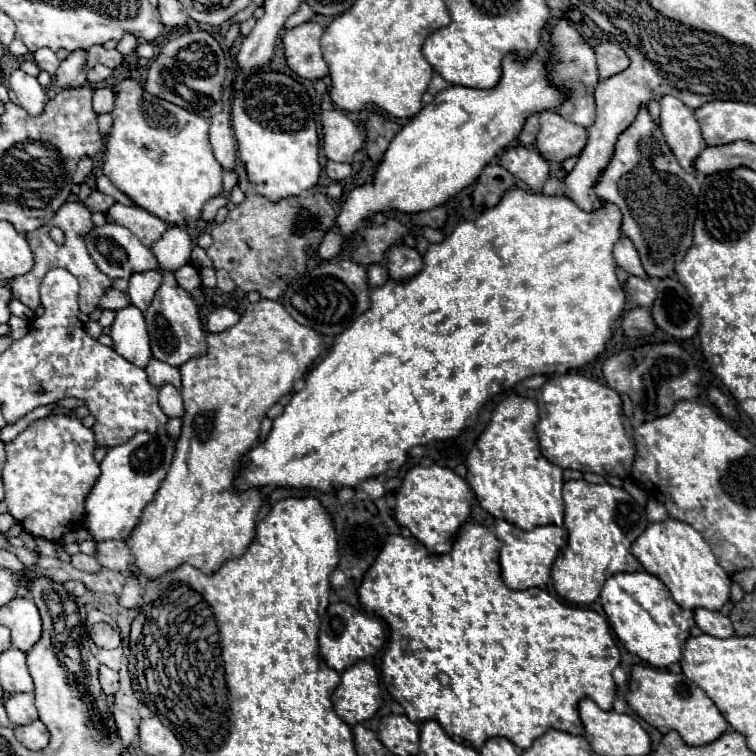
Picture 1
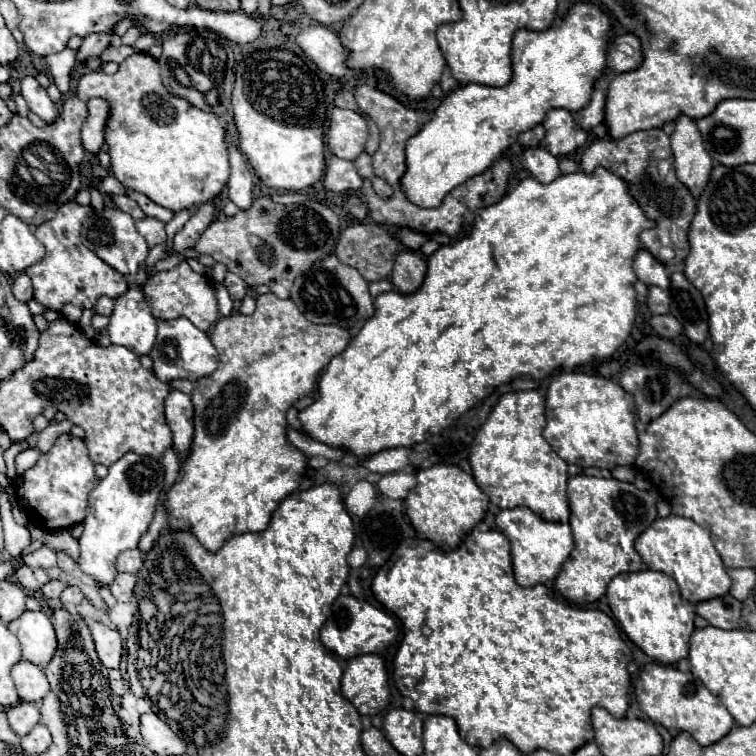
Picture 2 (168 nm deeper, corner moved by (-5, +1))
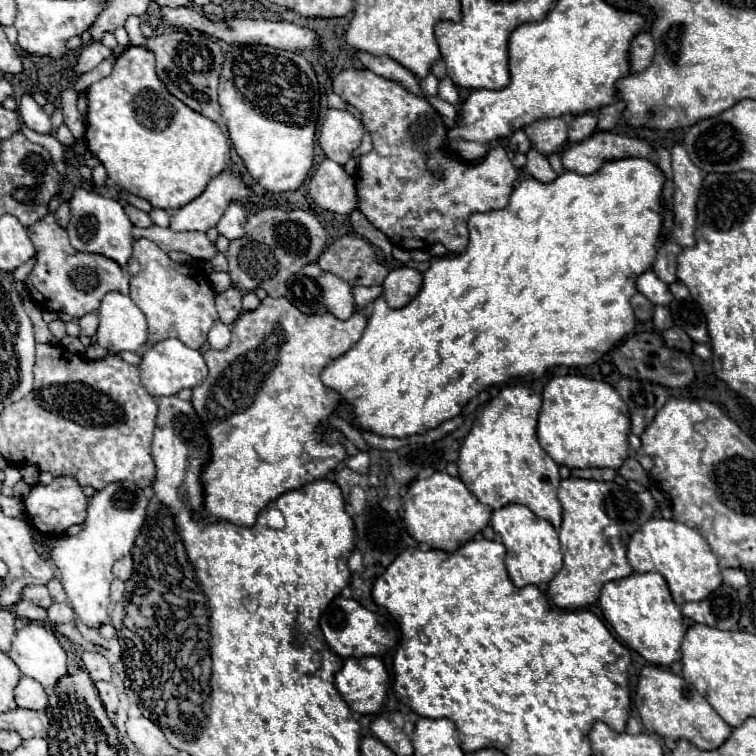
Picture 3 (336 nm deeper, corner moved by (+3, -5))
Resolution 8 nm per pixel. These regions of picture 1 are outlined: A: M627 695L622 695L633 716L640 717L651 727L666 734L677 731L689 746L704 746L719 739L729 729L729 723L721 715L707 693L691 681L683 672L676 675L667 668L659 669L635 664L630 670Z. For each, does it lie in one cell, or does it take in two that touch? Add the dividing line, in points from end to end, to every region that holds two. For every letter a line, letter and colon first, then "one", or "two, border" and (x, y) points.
A: one

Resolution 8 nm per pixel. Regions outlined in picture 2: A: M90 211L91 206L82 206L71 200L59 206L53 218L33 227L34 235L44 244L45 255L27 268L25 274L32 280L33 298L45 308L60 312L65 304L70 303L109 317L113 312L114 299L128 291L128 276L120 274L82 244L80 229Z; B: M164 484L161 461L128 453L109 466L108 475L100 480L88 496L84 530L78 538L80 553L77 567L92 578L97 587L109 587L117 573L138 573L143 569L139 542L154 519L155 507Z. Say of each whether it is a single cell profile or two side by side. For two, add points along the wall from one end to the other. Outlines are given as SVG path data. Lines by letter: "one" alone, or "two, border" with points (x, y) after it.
A: two, border (113, 299), (107, 295), (101, 295), (93, 303), (92, 308)
B: two, border (138, 547), (124, 549), (117, 556), (115, 561), (117, 572)

